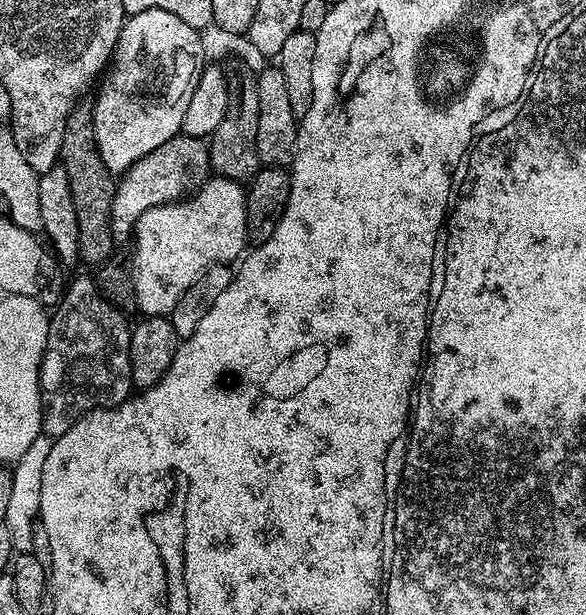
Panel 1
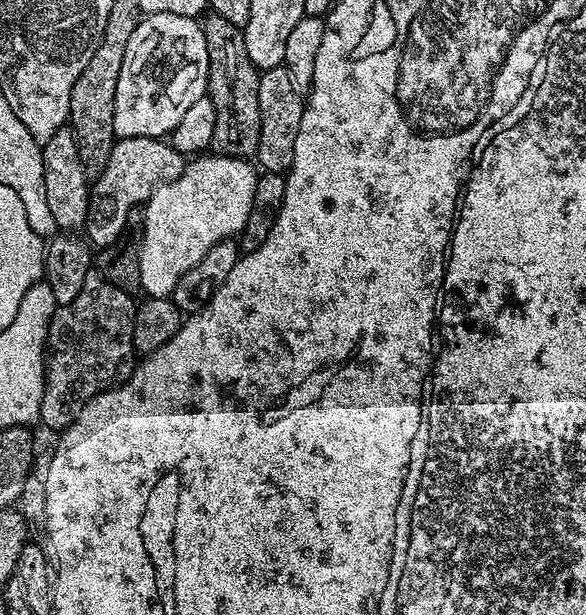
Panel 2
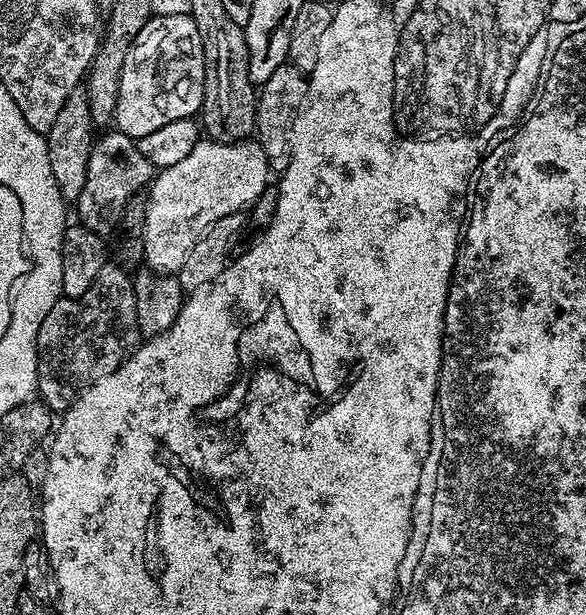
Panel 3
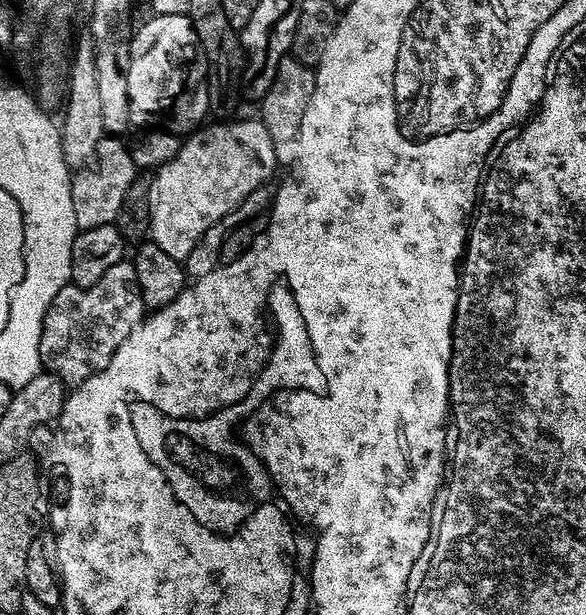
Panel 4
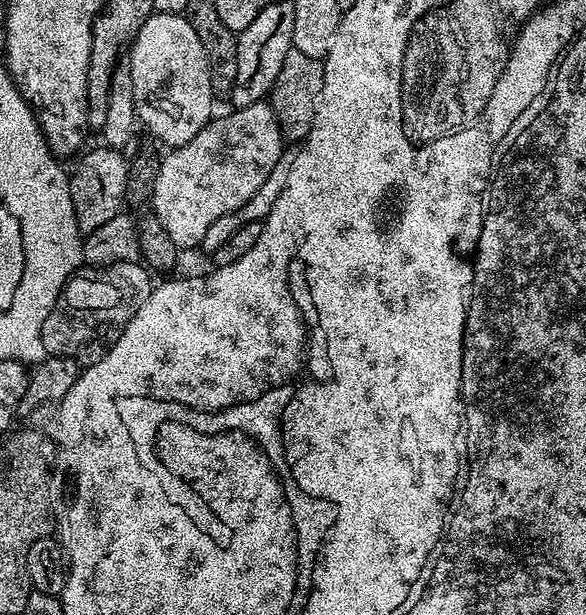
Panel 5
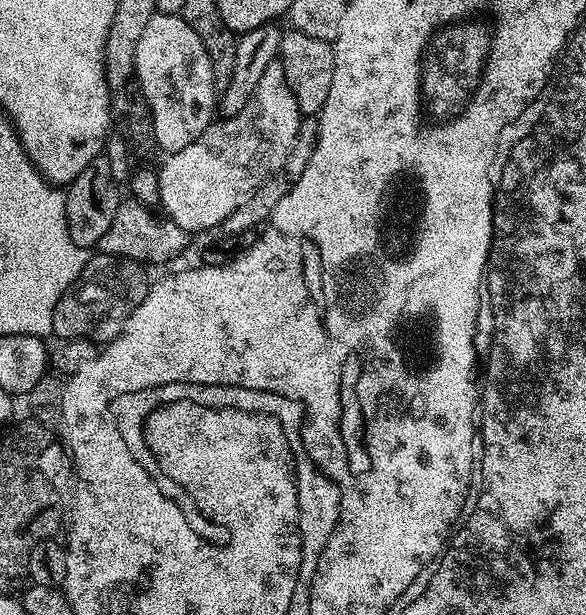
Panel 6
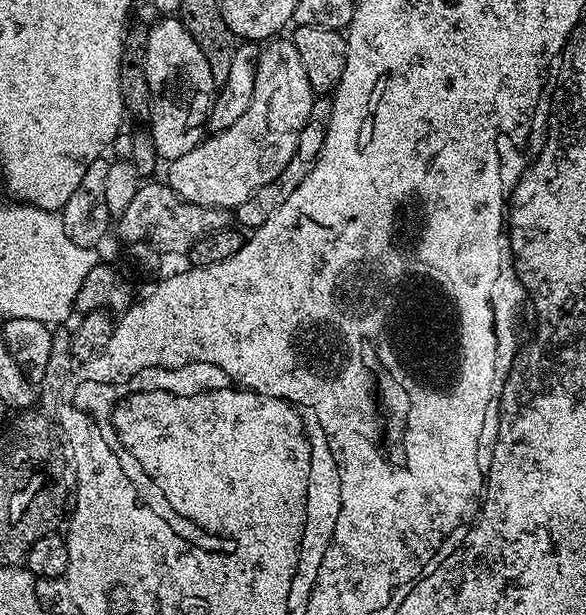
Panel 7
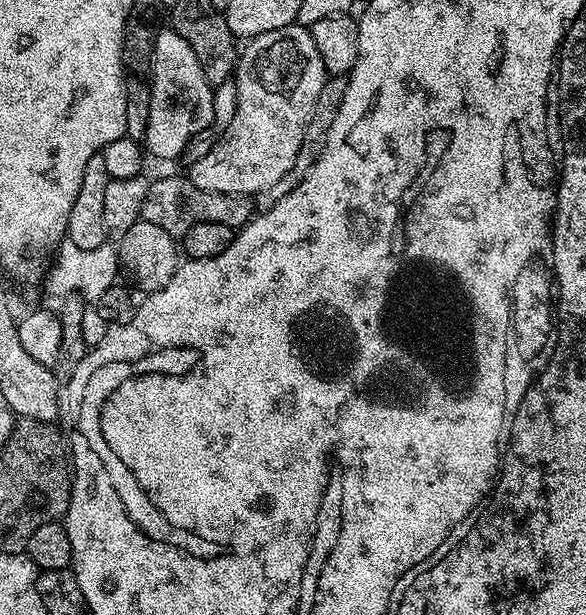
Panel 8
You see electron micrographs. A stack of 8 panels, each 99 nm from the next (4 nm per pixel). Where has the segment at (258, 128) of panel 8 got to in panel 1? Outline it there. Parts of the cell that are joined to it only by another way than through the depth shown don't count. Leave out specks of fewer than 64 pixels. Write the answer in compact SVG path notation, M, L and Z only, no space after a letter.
M213 175L191 196L181 198L175 204L154 206L136 219L136 253L130 256L130 264L136 291L136 308L142 310L144 316L168 316L174 306L178 306L178 298L182 298L182 294L190 290L192 283L204 271L215 264L228 264L232 259L235 261L245 251L248 239L245 195L245 189L237 181Z

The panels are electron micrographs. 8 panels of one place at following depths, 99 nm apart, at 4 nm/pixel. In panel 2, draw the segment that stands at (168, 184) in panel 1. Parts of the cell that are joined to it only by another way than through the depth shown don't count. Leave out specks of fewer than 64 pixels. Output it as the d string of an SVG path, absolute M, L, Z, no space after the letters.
M143 136L142 138L117 139L110 150L110 158L100 175L91 181L88 193L88 222L86 240L97 249L108 248L124 235L129 227L128 215L148 203L152 191L168 180L182 174L186 156L164 138Z

